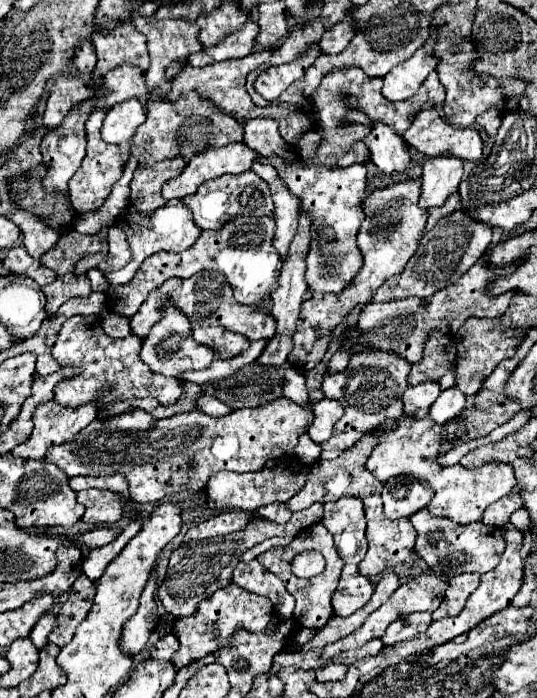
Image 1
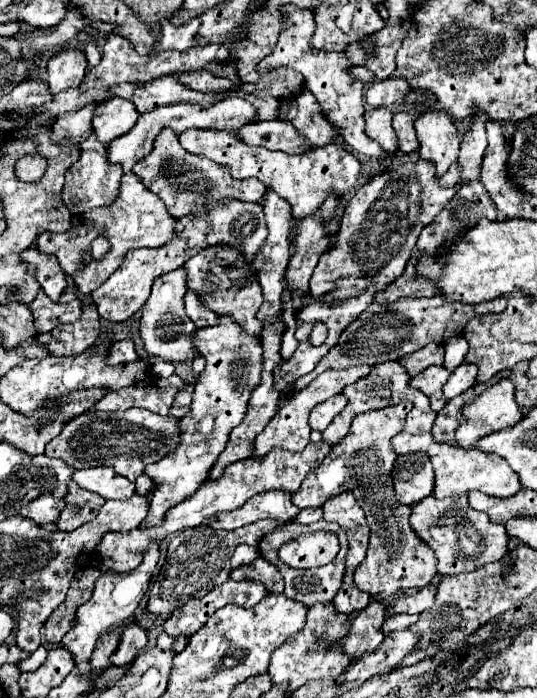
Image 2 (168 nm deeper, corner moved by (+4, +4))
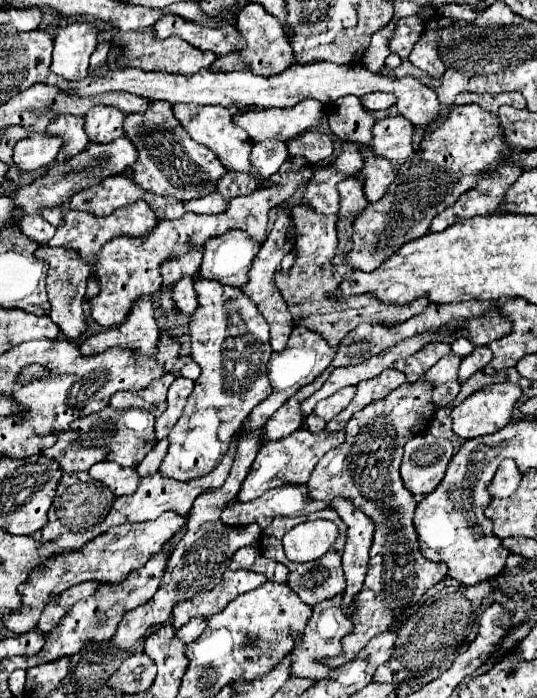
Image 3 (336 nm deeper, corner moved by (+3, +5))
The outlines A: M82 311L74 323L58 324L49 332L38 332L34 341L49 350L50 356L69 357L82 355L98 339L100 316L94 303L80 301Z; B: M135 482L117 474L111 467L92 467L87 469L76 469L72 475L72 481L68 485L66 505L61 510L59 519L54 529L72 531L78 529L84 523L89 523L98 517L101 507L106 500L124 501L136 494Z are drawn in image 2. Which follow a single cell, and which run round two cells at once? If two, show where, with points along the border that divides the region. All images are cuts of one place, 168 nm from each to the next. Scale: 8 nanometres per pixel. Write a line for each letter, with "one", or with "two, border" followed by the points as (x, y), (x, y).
A: one
B: two, border (72, 479), (78, 486), (97, 492), (105, 500)

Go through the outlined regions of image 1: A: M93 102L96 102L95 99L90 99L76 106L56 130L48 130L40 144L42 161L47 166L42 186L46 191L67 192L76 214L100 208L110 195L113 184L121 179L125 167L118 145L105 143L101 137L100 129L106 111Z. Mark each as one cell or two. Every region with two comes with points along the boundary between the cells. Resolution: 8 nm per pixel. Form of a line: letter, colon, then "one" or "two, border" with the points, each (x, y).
A: two, border (95, 105), (84, 123), (86, 136), (84, 157), (68, 180), (66, 191)

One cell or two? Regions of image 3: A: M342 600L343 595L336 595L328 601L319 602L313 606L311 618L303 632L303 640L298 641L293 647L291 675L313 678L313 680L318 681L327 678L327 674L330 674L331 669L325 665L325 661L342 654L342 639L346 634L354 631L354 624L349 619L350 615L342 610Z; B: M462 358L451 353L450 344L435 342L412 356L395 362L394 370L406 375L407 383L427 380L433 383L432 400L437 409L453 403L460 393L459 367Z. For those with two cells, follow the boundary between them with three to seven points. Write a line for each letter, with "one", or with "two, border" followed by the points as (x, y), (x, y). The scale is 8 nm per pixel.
A: one
B: two, border (450, 353), (442, 355), (421, 378)

